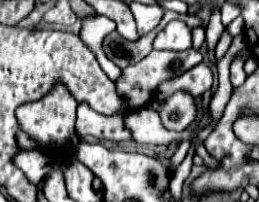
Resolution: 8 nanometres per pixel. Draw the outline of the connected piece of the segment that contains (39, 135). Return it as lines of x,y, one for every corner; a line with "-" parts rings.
58,82
46,96
42,96
40,100
28,102
18,106
16,110
16,118
18,124
22,126
22,130
26,134
30,134
32,138
38,140
38,144
46,146
46,148
66,148
74,142
78,142
78,136
74,134
74,122
76,122
76,100
70,94
70,90
66,90
62,86
62,82

